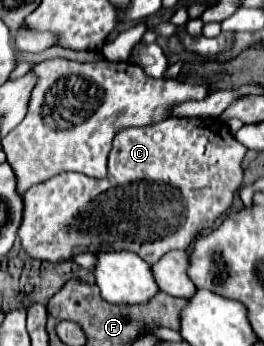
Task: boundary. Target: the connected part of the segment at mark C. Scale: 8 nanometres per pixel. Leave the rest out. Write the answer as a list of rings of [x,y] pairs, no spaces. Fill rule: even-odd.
[[[173,117],[167,121],[161,121],[157,125],[147,125],[147,127],[131,127],[123,129],[115,135],[113,139],[113,149],[109,153],[109,165],[107,165],[107,177],[95,179],[87,177],[83,173],[59,173],[39,185],[33,185],[25,193],[25,211],[23,211],[23,223],[19,227],[19,239],[23,243],[23,249],[27,251],[29,257],[35,257],[39,261],[69,261],[79,253],[101,253],[101,251],[133,251],[139,257],[143,257],[147,263],[159,261],[165,253],[173,249],[187,249],[203,231],[209,231],[213,223],[233,205],[233,195],[235,191],[243,185],[243,157],[247,153],[247,147],[235,141],[231,135],[227,123],[219,119],[197,119],[197,117]]]

